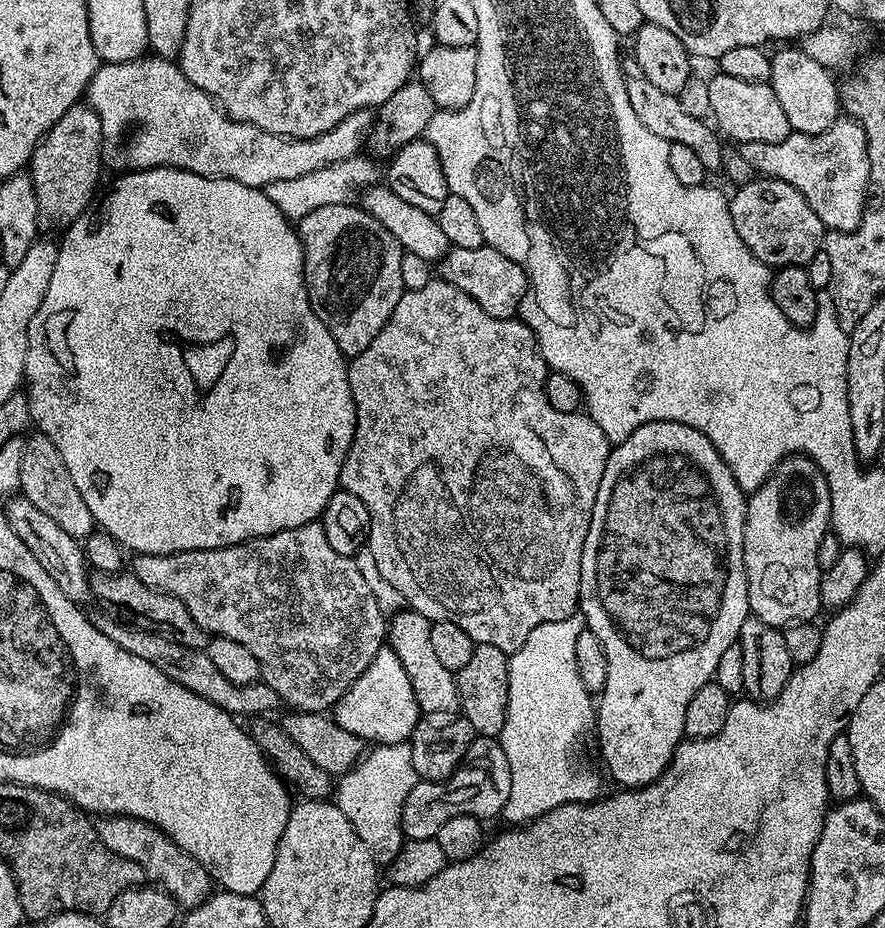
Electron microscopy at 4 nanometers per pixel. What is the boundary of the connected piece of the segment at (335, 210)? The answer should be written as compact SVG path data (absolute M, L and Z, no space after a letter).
M352 202L331 204L330 206L321 204L318 210L310 210L310 214L306 214L306 218L298 221L298 231L300 244L304 248L304 281L308 283L308 297L314 314L318 314L322 326L326 326L326 330L330 330L334 342L338 342L338 350L345 358L362 354L362 350L366 350L366 346L370 346L370 342L374 342L374 338L378 338L378 330L382 330L382 326L386 326L390 314L394 314L394 306L398 306L398 298L402 298L402 294L405 292L405 288L402 286L404 247L398 242L398 238L394 238L394 234L390 234L390 230L386 230L386 226L382 226L371 214Z

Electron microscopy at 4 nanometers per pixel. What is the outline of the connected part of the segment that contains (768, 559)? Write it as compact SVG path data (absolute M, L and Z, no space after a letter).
M785 456L768 480L747 497L744 569L751 615L778 629L812 622L822 612L818 542L830 530L830 490L822 470L809 456Z

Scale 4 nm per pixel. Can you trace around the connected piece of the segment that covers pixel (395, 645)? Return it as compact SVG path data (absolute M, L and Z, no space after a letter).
M401 610L391 617L386 628L386 644L398 654L410 686L414 686L414 698L423 714L450 714L460 711L456 677L446 666L442 666L430 643L432 621L411 610Z

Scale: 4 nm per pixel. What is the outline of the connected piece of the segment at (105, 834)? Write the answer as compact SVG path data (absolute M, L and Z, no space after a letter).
M101 815L95 826L98 838L102 838L102 846L106 846L106 850L114 850L114 854L122 854L122 858L138 862L145 877L165 892L176 903L177 909L196 908L212 895L214 881L208 871L155 824L133 816Z

